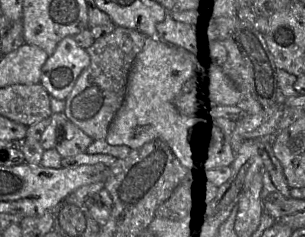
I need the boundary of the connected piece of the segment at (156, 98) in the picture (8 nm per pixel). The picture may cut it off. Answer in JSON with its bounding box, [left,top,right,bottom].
[106,38,236,174]

